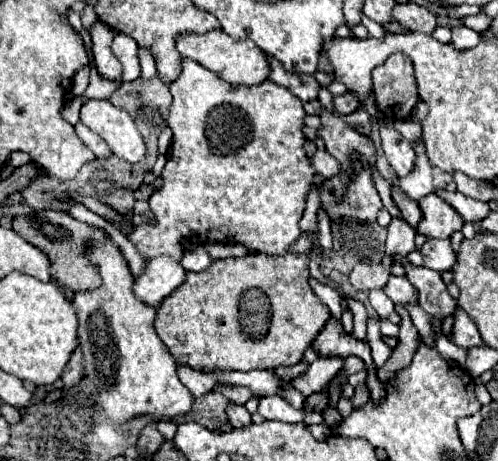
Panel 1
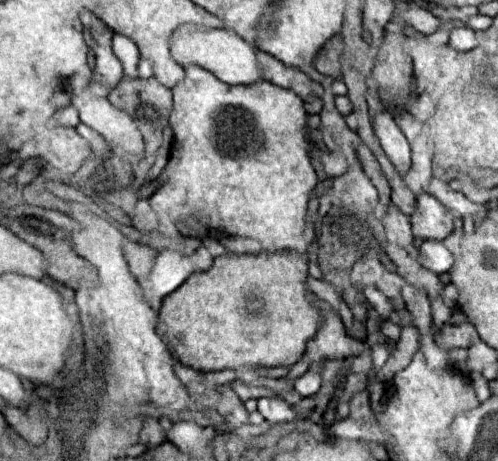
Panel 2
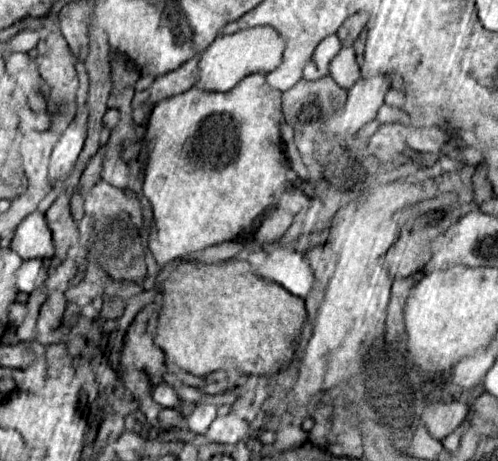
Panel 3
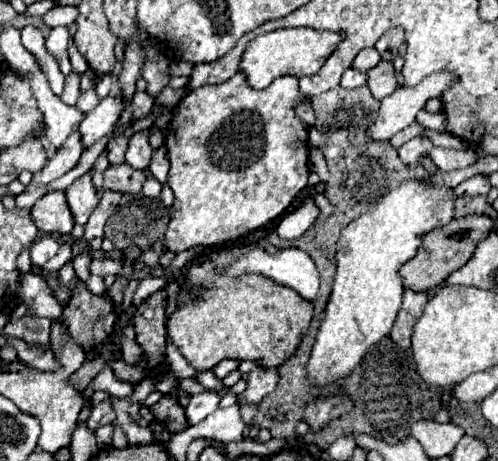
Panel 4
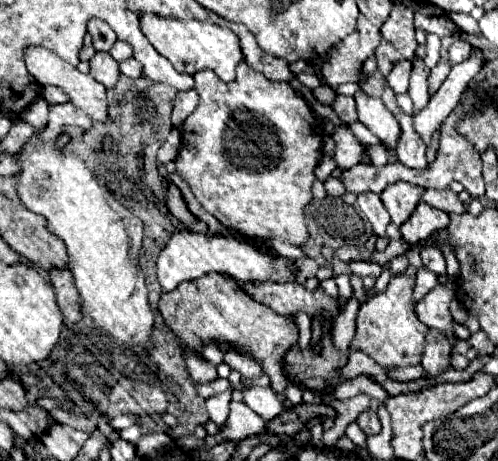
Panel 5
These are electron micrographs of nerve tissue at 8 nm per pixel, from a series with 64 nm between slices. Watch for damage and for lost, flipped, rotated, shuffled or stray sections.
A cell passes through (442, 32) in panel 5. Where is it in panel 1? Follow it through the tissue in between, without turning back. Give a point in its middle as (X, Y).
(415, 17)

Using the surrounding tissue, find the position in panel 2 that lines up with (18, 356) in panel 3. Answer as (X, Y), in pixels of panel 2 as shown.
(450, 337)

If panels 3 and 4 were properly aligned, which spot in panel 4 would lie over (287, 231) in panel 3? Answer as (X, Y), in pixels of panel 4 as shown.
(304, 235)

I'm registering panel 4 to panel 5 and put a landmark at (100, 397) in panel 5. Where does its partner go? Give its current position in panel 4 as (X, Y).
(368, 408)

